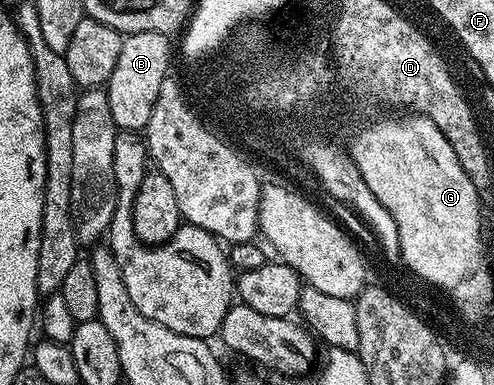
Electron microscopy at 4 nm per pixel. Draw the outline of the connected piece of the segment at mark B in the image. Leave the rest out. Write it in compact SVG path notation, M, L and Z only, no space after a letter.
M127 34L122 42L122 51L118 53L118 63L114 74L110 74L106 91L110 102L110 114L121 133L140 132L147 129L150 122L150 110L162 90L162 82L170 74L172 64L172 43L162 34Z

